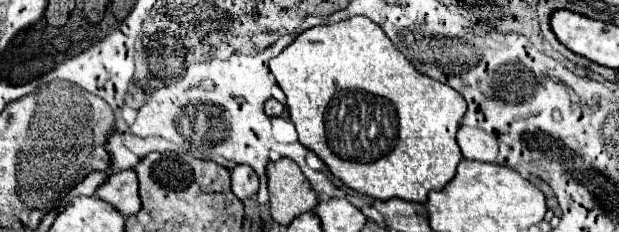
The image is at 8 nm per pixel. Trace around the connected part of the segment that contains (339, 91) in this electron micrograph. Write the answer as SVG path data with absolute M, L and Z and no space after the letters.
M351 17L333 25L311 27L273 57L269 67L287 95L299 141L317 153L347 187L381 201L399 197L425 203L429 191L443 189L455 177L455 169L463 159L455 135L467 111L465 99L449 85L419 73L371 19Z

